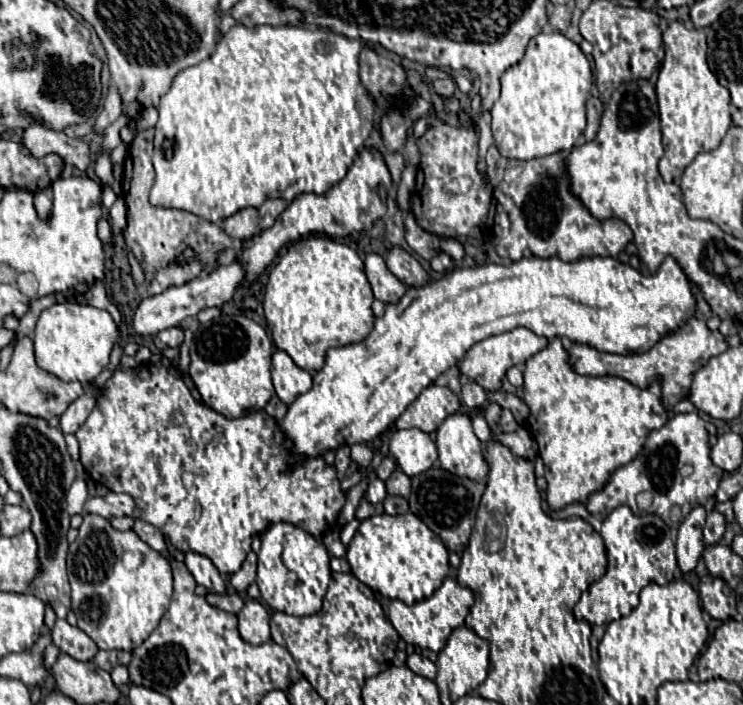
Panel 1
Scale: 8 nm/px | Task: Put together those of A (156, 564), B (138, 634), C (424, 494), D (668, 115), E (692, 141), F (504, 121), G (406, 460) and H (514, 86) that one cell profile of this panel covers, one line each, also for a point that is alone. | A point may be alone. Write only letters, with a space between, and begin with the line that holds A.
A B
C
D E
F H
G

